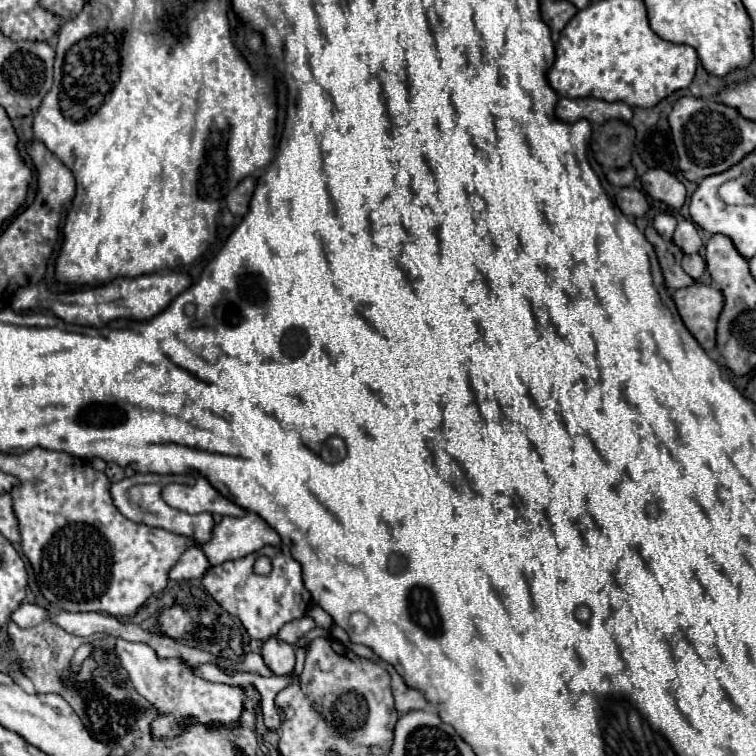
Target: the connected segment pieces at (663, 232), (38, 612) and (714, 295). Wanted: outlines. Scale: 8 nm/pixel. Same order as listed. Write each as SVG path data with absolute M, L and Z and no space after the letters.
M658 214L654 218L654 228L664 240L672 240L672 234L676 230L676 218L670 214Z
M22 604L22 606L18 606L18 608L14 610L12 620L14 620L20 628L30 628L30 626L40 624L40 620L46 618L46 616L48 616L48 612L42 610L42 608L38 608L36 604Z
M692 284L674 290L672 300L690 334L706 352L712 352L716 348L716 322L724 306L722 292L716 286Z

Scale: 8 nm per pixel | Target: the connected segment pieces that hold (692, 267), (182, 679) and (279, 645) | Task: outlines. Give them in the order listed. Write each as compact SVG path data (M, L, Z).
M690 254L690 256L682 258L682 268L684 268L684 272L688 276L692 276L694 280L698 280L704 274L706 264L704 264L704 260L702 260L700 254Z
M118 638L116 652L136 692L144 696L158 712L158 716L150 724L150 732L154 740L168 738L172 732L180 732L188 718L194 718L198 724L204 724L208 728L218 728L220 724L234 726L240 722L240 714L246 702L246 692L240 686L208 682L196 676L192 668L180 658L158 658L156 652L148 644L126 642Z
M270 638L262 646L262 658L274 676L288 674L294 668L294 646L278 638Z

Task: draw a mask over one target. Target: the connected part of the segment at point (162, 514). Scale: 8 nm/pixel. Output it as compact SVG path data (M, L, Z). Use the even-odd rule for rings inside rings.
M124 478L120 482L114 482L112 484L112 498L114 498L114 504L116 508L126 516L130 518L132 522L138 522L138 524L146 524L146 526L158 526L158 528L164 528L168 532L174 532L174 534L182 534L182 536L188 536L188 538L194 538L198 544L204 544L212 538L212 528L214 528L214 518L212 514L204 512L204 514L186 514L182 510L176 510L172 506L168 506L162 496L160 496L160 490L162 486L160 484L146 484L146 492L132 492L132 488L138 486L134 484L134 478Z

